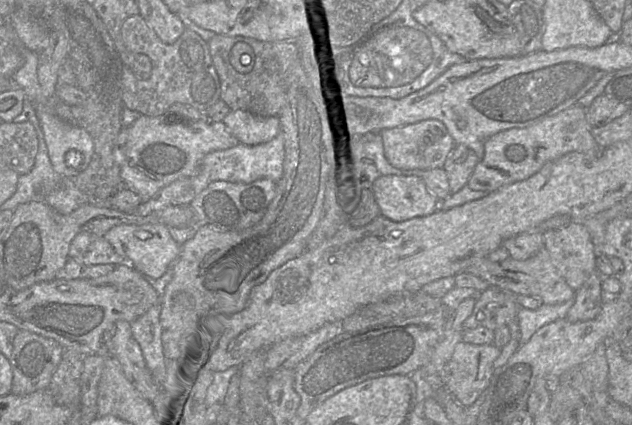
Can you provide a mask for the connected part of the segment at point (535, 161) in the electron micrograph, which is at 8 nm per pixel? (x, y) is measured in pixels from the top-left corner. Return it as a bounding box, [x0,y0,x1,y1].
[467,105,602,193]

